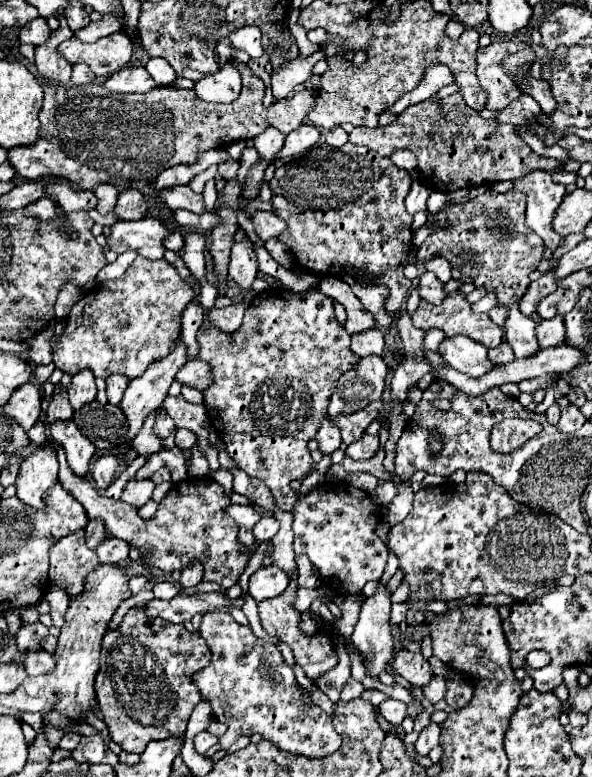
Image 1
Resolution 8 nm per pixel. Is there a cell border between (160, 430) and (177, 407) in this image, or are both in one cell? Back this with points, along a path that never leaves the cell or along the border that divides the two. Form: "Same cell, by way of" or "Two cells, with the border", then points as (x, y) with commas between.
Two cells, with the border (159, 410), (165, 410), (165, 412), (167, 412), (172, 417), (172, 420), (174, 420), (175, 425), (177, 426), (177, 429)

